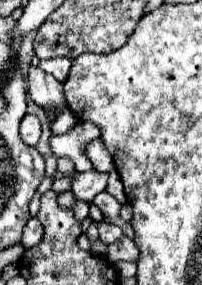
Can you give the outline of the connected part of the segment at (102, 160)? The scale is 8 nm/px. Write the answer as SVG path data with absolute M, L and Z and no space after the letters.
M92 140L86 148L86 154L90 158L90 162L94 164L94 170L98 172L112 172L114 170L114 162L112 156L108 154L108 150L104 148L102 140Z

